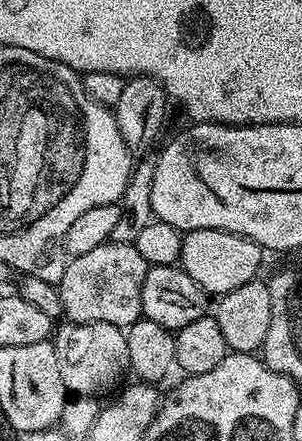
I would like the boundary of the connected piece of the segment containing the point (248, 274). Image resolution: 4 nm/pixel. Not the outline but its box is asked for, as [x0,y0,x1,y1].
[179,228,261,296]

